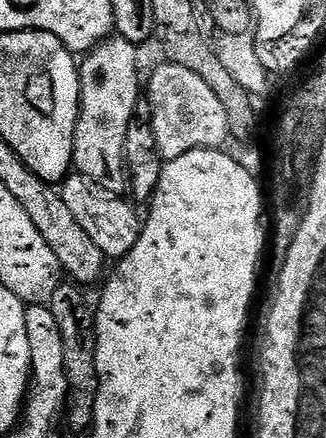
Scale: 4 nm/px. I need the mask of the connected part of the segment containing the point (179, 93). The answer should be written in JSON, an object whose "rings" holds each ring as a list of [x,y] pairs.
{"rings":[[[162,62],[152,74],[145,94],[149,96],[149,117],[162,159],[172,160],[194,149],[222,149],[230,139],[225,106],[205,78],[170,62]]]}

